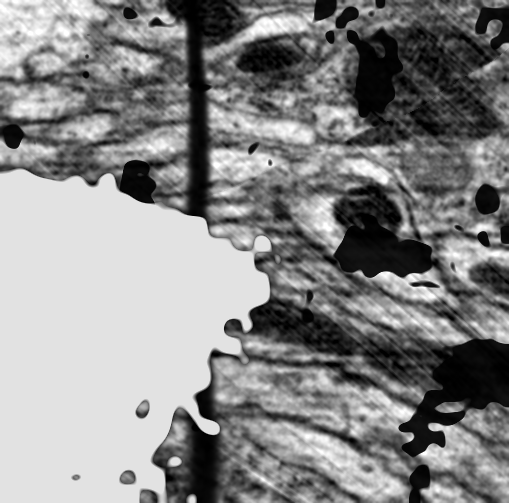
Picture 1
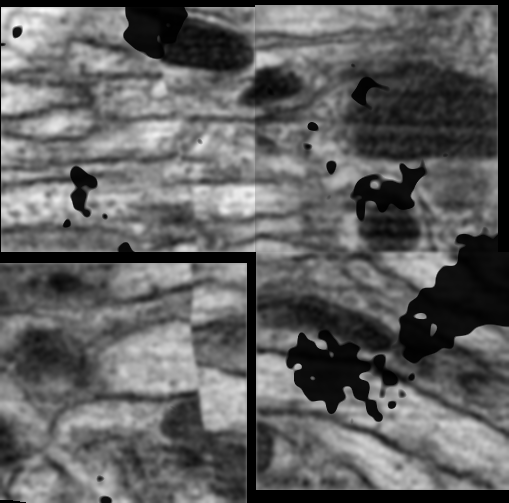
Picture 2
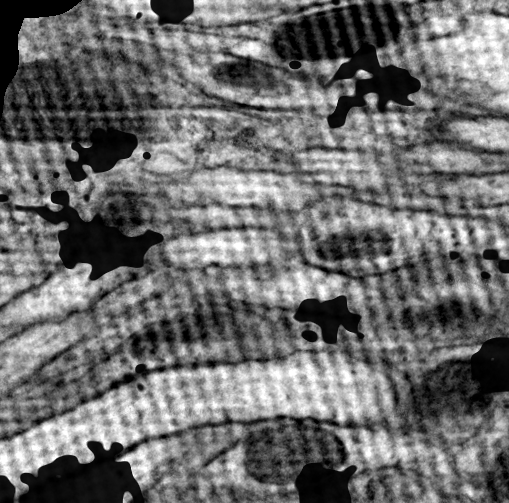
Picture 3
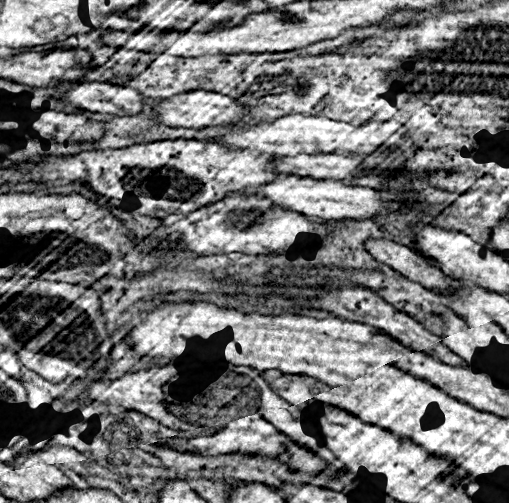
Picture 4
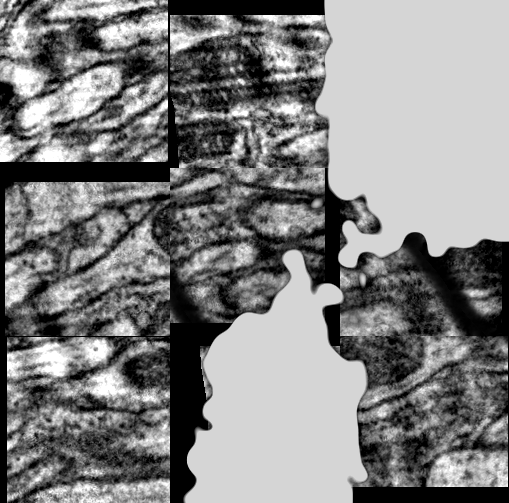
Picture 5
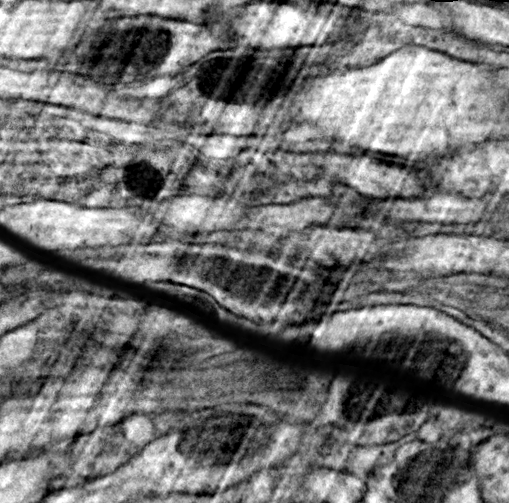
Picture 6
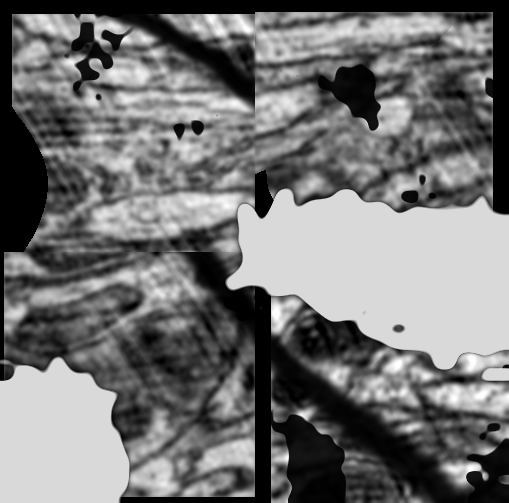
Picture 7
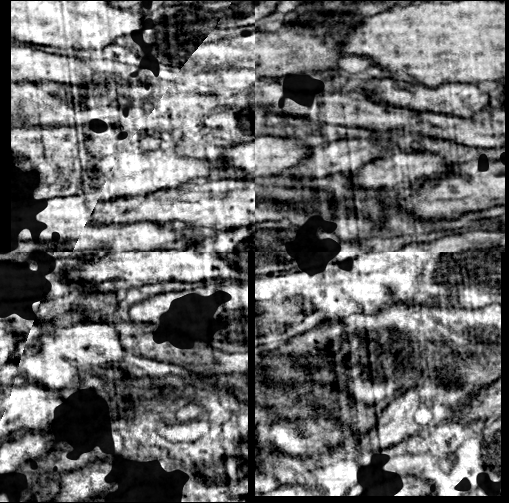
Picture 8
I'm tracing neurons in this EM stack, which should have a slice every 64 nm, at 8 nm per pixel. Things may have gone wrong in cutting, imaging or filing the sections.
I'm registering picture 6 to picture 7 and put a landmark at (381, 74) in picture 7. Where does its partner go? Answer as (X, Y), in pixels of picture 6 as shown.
(36, 287)

